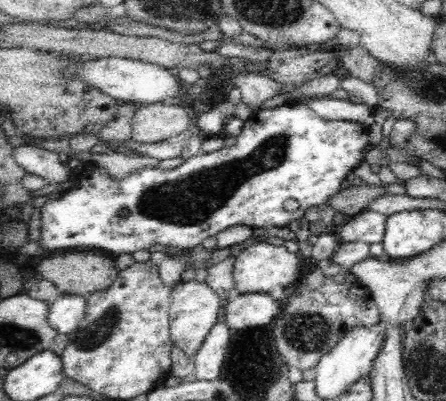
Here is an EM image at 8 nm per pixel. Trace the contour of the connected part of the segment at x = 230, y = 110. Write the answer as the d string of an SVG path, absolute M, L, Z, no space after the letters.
M227 101L199 114L195 121L198 129L207 137L218 137L225 135L226 122L229 118L238 117L246 121L251 113L253 109L247 107L242 101L235 105Z

